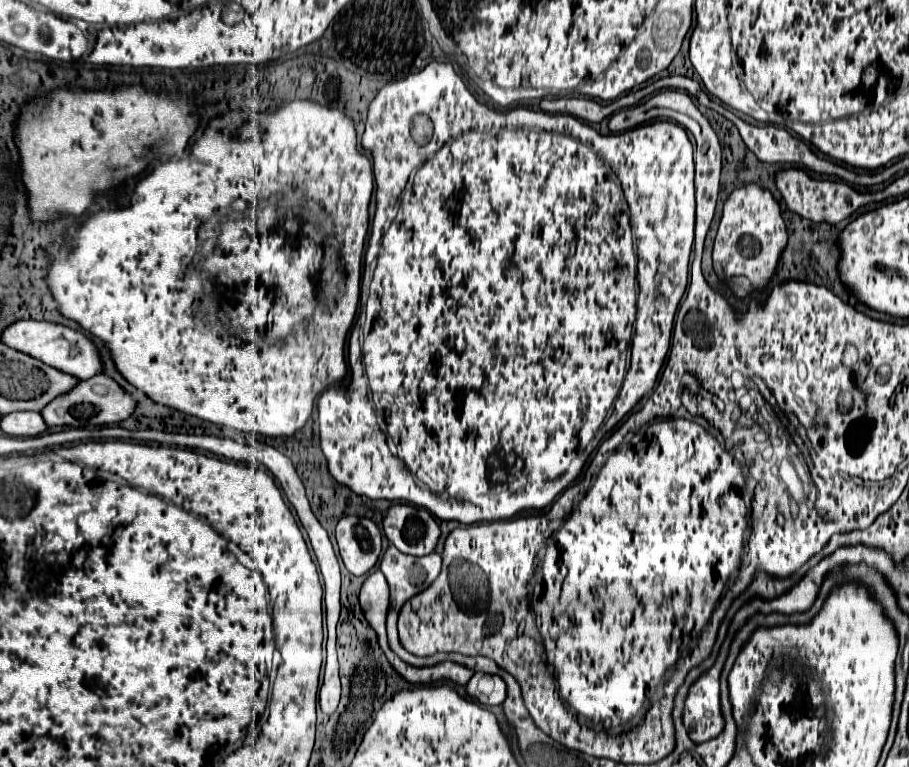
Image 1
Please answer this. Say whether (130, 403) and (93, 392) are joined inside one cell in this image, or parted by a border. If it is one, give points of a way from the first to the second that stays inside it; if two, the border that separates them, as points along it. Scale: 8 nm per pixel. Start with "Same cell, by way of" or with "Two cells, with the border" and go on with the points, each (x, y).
Same cell, by way of (110, 403)

